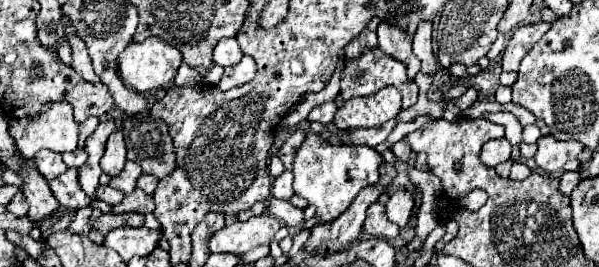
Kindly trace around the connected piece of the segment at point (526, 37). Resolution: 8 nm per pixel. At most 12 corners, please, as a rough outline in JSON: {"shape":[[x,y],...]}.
{"shape":[[550,23],[518,27],[504,51],[502,69],[518,71],[522,57]]}

